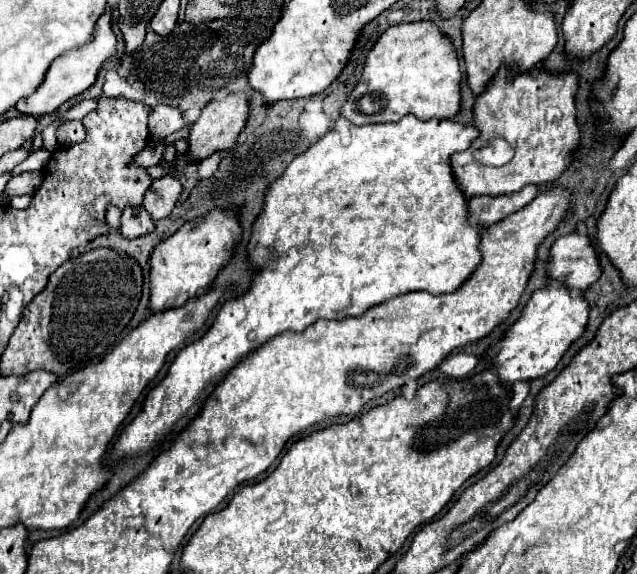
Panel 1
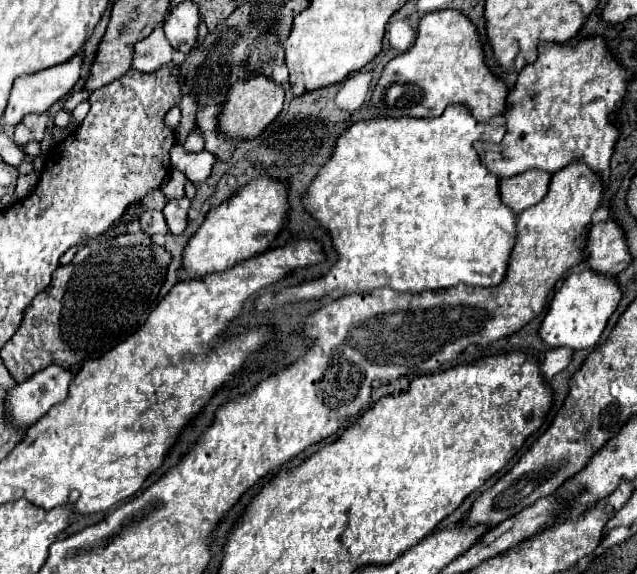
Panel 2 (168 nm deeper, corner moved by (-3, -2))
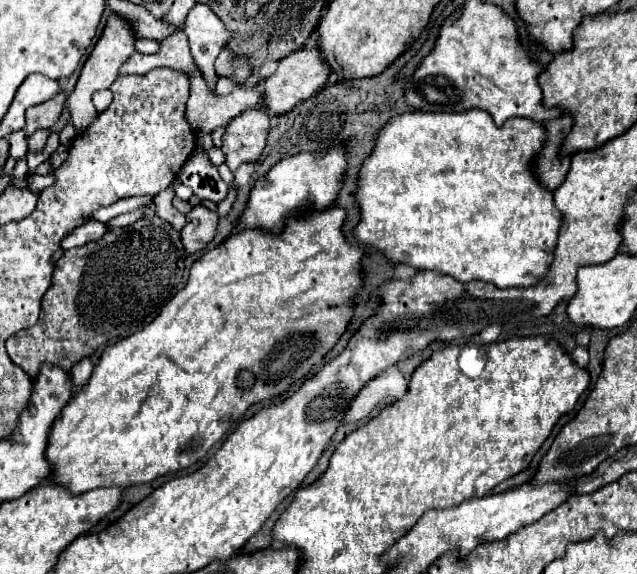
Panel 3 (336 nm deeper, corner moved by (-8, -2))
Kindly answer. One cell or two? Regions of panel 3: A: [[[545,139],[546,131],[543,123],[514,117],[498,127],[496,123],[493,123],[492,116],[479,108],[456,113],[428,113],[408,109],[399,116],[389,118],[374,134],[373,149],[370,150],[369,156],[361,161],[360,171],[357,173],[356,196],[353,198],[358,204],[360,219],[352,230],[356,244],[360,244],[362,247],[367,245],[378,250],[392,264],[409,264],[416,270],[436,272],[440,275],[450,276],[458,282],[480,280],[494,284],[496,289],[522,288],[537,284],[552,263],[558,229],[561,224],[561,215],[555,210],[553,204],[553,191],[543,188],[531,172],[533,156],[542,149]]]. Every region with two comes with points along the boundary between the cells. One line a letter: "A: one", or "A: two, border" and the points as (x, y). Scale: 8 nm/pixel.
A: one

